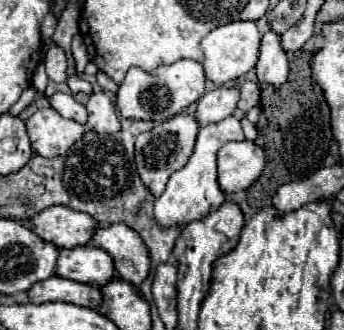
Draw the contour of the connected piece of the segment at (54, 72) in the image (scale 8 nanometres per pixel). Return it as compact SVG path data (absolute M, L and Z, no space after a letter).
M50 44L48 46L44 64L46 64L46 74L48 74L50 80L54 80L54 82L66 82L66 78L68 78L66 76L68 56L66 56L66 52L58 44Z

